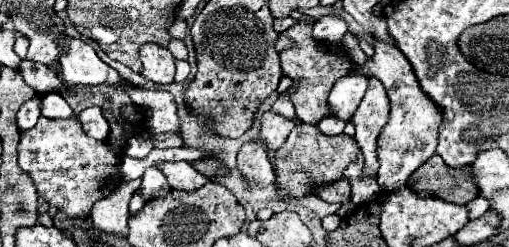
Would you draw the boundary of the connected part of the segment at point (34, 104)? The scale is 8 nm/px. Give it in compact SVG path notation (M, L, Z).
M37 96L35 100L25 102L21 106L21 110L17 112L17 126L19 126L19 130L25 132L25 130L33 128L37 124L39 116L41 116L41 112L39 112L39 96Z

